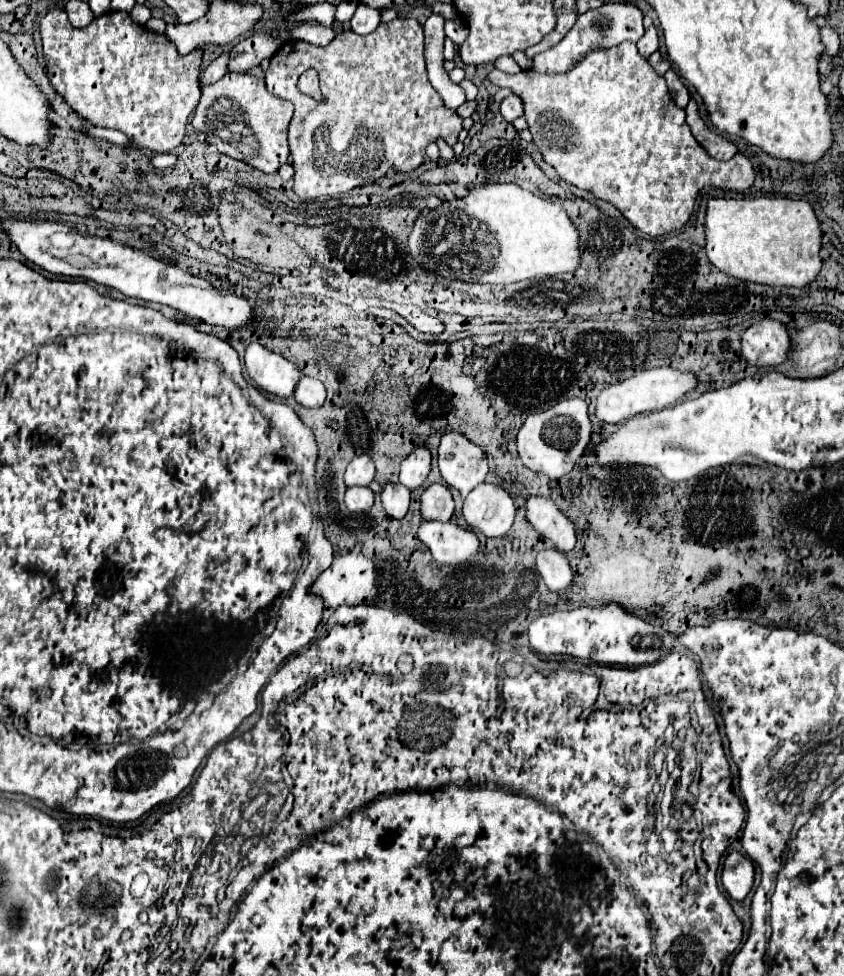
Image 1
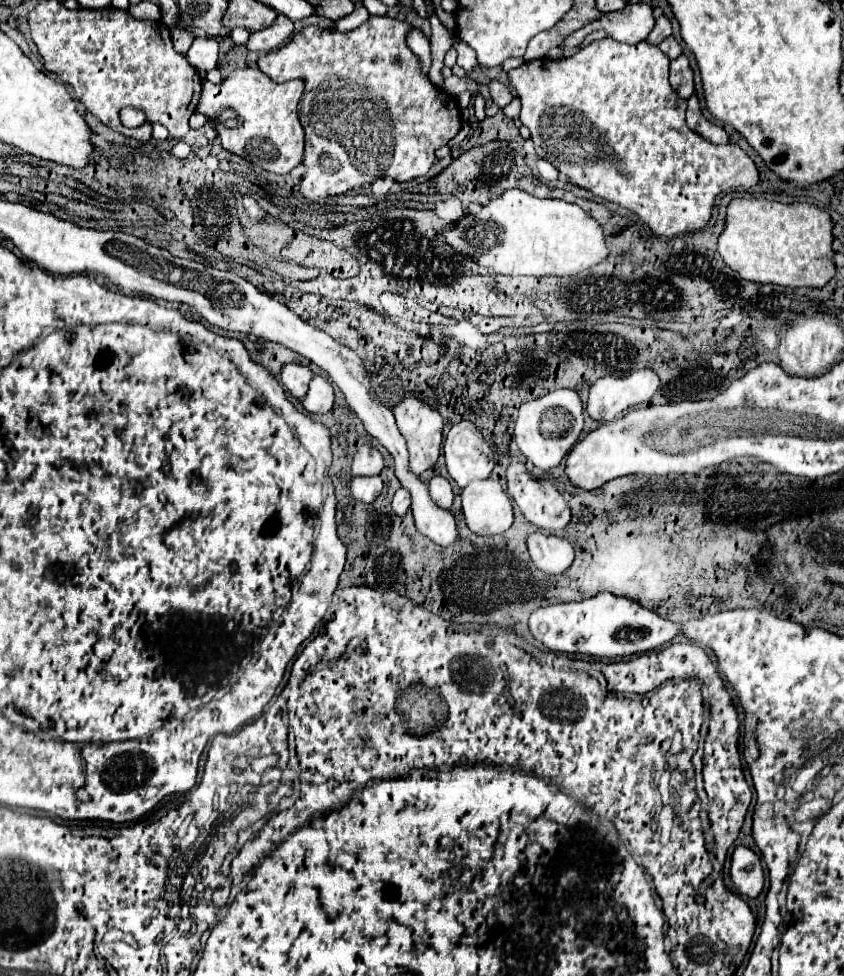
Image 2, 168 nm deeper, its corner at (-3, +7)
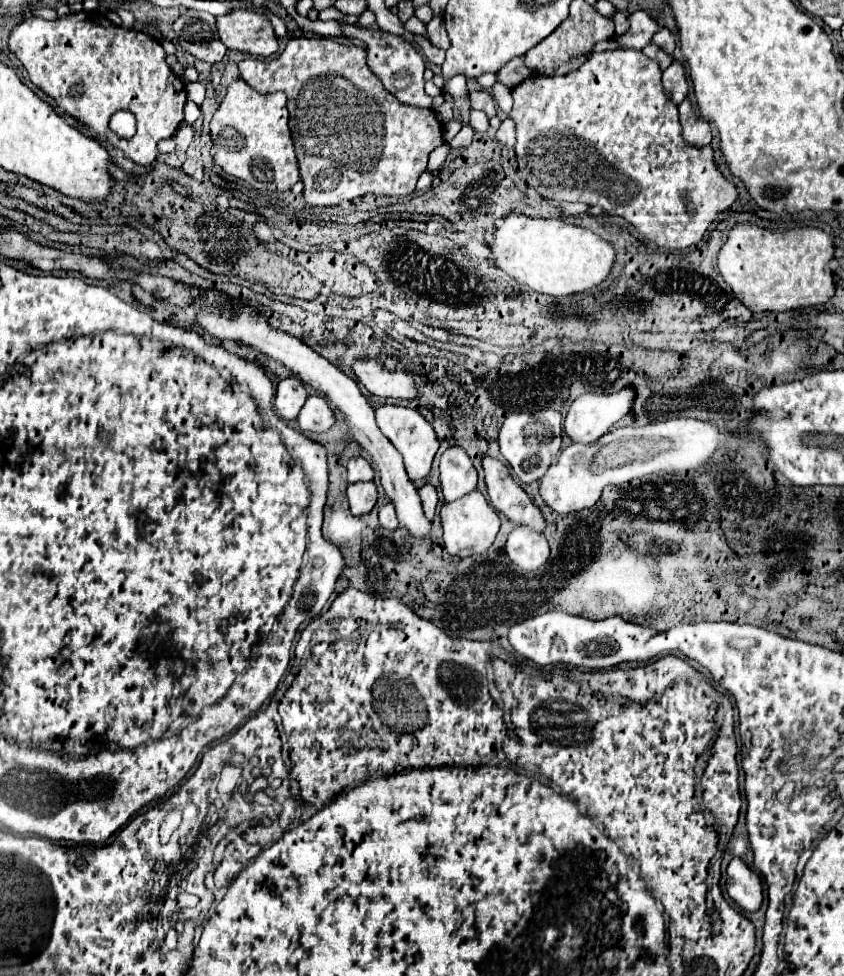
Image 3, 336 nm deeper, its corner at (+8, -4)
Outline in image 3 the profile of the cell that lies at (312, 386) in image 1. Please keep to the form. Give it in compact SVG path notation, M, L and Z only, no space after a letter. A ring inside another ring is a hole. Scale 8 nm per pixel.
M310 395L298 415L298 425L304 433L322 433L334 425L334 413L324 397Z

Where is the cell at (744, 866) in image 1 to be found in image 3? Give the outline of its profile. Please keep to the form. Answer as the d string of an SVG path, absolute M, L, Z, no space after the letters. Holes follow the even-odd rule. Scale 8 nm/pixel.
M734 857L728 865L726 871L726 891L730 895L730 899L746 913L754 913L758 911L760 903L762 903L762 883L760 877L748 869L748 865Z

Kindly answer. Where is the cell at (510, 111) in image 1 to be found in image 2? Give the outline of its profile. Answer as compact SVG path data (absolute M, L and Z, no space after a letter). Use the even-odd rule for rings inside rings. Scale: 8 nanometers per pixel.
M491 80L491 82L489 82L489 94L491 94L493 102L497 102L497 106L499 106L499 108L507 106L507 104L513 100L511 90L509 90L505 84L497 82L497 80Z

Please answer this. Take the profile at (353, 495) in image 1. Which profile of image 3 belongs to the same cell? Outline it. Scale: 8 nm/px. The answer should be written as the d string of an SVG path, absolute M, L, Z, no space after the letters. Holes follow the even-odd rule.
M360 481L360 483L348 485L348 501L350 501L352 515L364 515L372 511L372 507L376 505L376 499L378 499L378 493L372 481L368 483Z

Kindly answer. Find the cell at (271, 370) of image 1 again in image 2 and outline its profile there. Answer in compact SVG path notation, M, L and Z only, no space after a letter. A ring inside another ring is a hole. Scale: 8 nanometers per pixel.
M285 364L281 370L281 384L287 388L285 392L289 392L297 400L303 400L303 396L307 394L311 378L313 372L301 364Z

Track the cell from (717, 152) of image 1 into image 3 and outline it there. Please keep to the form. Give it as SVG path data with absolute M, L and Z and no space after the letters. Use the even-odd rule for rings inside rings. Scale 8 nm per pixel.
M684 99L680 105L678 105L678 111L680 111L680 125L682 125L682 135L684 139L694 145L694 147L706 147L710 145L712 141L712 133L710 133L710 127L706 121L698 119L694 115L694 109L690 105L688 99Z

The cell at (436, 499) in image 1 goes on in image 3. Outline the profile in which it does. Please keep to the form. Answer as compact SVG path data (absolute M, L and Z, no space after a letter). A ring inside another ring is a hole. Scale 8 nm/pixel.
M426 483L420 489L420 499L422 499L422 505L424 505L426 517L434 519L434 511L436 511L436 503L438 503L438 493L436 493L436 489L430 483Z

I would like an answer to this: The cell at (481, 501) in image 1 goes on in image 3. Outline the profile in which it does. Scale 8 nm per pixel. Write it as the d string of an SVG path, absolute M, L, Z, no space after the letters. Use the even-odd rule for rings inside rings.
M472 491L452 503L444 503L440 513L442 513L442 527L444 527L444 543L452 555L468 557L468 555L484 553L494 543L500 529L500 517L488 505L486 497L480 491Z

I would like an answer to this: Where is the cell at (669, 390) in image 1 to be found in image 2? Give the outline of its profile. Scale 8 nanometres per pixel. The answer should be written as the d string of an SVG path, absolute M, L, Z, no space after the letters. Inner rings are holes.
M635 370L629 376L599 378L587 398L587 414L597 422L611 422L617 414L651 400L659 388L659 376L649 370Z

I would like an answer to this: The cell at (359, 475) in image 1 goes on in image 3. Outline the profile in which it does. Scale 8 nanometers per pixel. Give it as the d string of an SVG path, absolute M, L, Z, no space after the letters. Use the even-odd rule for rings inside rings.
M352 457L348 461L348 483L372 481L372 477L374 477L374 471L364 457Z

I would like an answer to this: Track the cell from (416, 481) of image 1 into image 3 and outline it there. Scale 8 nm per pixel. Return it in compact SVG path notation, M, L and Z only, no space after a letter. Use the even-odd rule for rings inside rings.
M380 405L380 407L376 407L376 421L378 421L380 431L402 453L404 465L406 465L406 473L408 473L410 481L424 479L430 473L432 459L434 459L434 455L438 451L438 445L440 445L432 425L416 409L400 407L400 405Z

